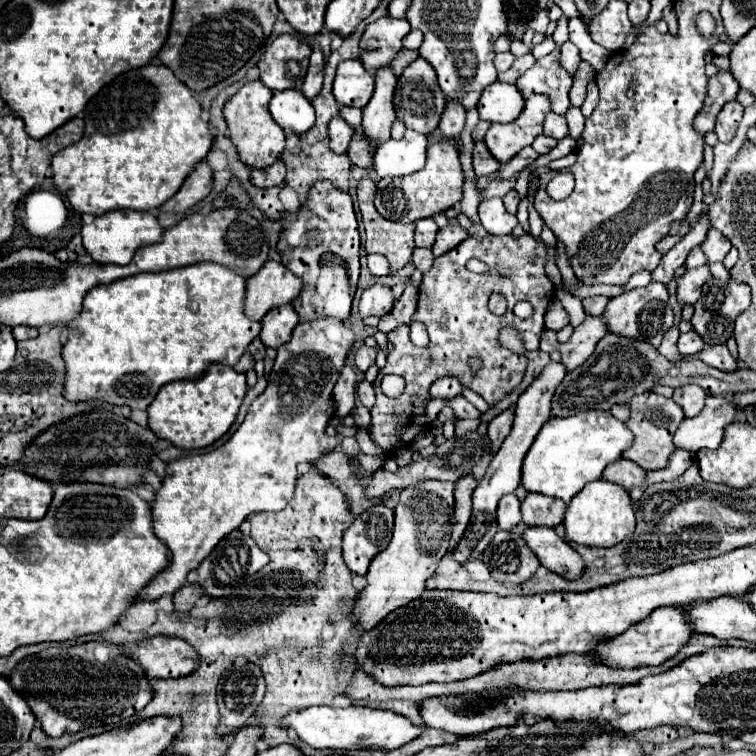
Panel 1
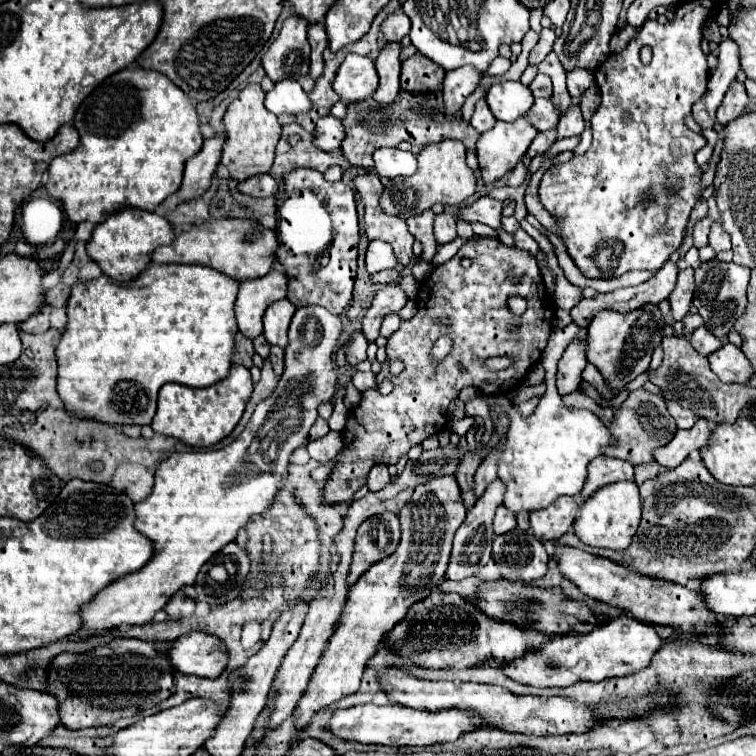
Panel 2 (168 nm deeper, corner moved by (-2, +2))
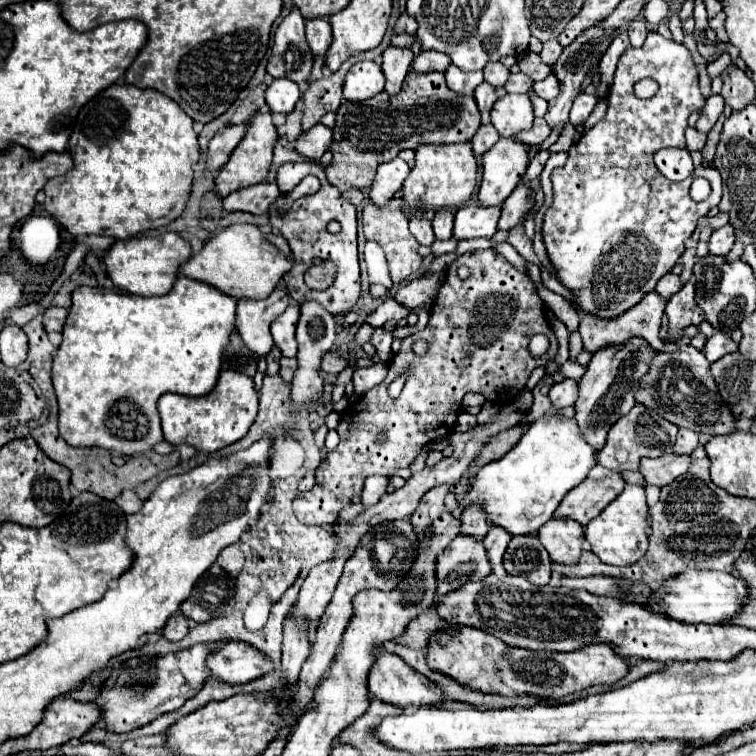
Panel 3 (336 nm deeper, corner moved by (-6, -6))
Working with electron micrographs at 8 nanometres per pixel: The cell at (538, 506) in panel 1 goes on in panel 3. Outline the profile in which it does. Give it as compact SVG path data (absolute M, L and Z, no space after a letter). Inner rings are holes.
M550 519L540 527L538 539L554 563L576 565L582 553L584 527L572 519Z

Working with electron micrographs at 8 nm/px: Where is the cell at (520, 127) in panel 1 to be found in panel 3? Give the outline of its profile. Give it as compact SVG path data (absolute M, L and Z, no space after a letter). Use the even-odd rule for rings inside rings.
M502 137L482 155L482 185L478 201L482 207L500 207L520 183L528 165L528 147L514 137Z

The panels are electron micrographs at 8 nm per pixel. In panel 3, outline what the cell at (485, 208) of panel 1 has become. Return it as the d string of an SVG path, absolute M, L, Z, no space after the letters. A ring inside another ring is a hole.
M464 205L456 211L454 219L454 239L474 239L486 237L490 239L496 233L496 225L500 219L500 209L484 209L478 205Z

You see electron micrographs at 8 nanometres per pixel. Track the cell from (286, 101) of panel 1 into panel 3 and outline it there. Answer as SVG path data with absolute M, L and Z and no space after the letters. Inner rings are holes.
M274 79L266 89L266 103L274 113L288 115L300 99L300 89L294 81Z

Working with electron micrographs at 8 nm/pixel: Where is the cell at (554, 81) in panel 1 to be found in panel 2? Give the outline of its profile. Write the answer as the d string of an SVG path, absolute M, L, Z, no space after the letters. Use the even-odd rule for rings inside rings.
M538 73L534 77L534 81L530 83L530 91L532 91L534 99L538 99L538 97L550 97L552 95L552 81L550 81L550 77L544 75L544 73Z

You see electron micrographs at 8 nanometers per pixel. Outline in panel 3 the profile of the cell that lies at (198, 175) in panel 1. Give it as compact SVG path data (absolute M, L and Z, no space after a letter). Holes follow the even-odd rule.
M244 121L240 125L230 125L230 127L226 127L224 131L216 133L212 137L210 147L208 147L206 171L214 171L214 169L222 169L224 167L224 163L232 155L234 147L242 141L242 137L246 133L246 125L248 125L248 121Z

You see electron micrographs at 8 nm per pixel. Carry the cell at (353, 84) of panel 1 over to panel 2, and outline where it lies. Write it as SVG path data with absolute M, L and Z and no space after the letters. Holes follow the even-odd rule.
M350 53L340 65L332 85L344 101L364 101L378 87L378 73L374 69L374 61L370 57Z

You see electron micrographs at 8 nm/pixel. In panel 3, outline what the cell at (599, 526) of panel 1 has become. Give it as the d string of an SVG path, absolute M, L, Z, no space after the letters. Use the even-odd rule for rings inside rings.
M626 485L626 489L586 525L586 539L592 547L592 553L598 555L602 563L608 565L632 565L640 561L648 549L648 505L642 485Z

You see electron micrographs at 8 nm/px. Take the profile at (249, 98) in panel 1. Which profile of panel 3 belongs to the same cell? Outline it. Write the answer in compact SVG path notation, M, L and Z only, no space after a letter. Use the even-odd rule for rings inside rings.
M256 113L256 115L252 115L244 139L232 151L230 161L218 171L218 175L214 179L214 191L220 197L226 197L232 191L238 191L238 189L262 183L266 179L270 163L272 163L272 149L274 149L276 139L278 139L278 135L276 135L276 127L272 125L270 113Z

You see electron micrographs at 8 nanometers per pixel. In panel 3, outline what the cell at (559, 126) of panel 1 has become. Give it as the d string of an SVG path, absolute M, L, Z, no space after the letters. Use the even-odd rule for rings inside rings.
M540 117L540 119L534 119L534 127L530 131L522 131L522 133L514 135L514 139L518 139L520 143L526 143L528 147L538 147L548 135L550 135L550 127Z

